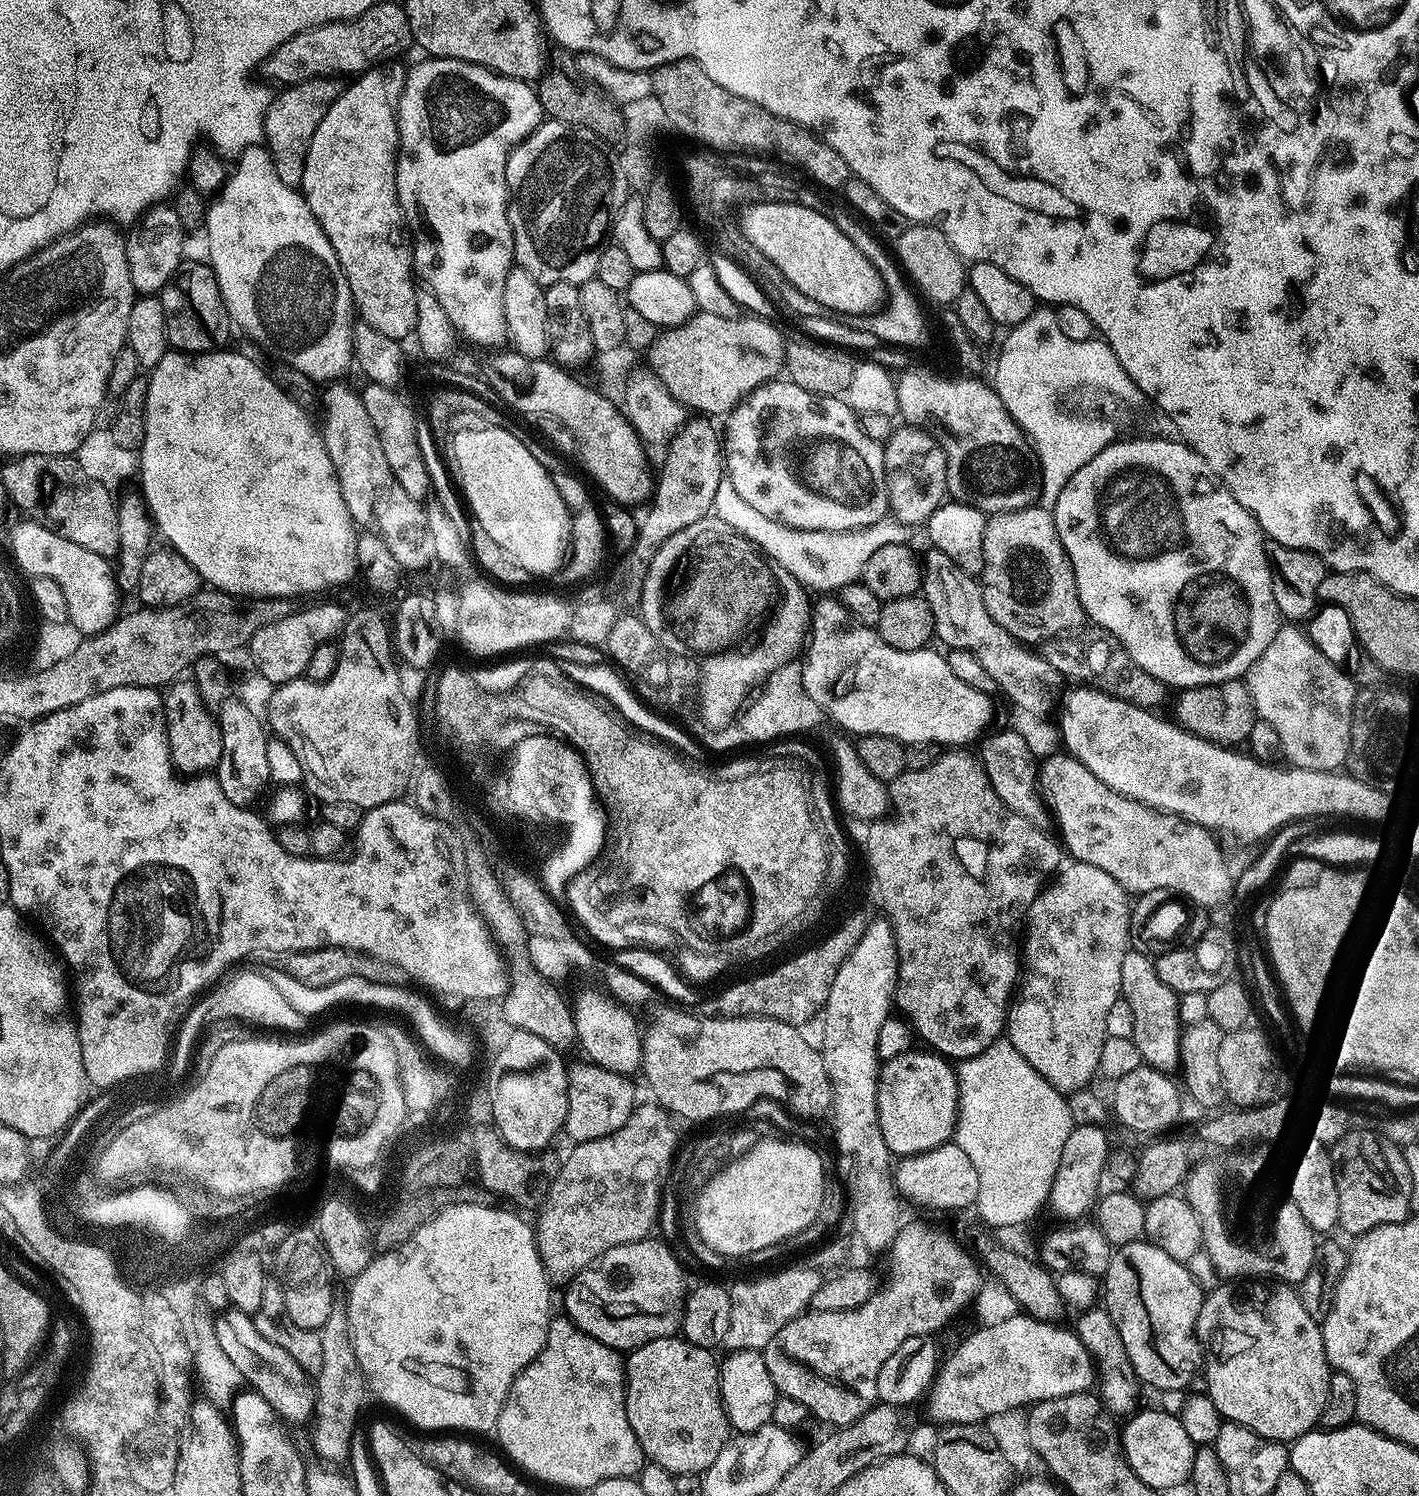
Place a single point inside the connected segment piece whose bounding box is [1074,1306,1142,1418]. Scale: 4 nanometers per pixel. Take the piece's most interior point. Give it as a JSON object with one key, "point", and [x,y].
{"point":[1120,1391]}

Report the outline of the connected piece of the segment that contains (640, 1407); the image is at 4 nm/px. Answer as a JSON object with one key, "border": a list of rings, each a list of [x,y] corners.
{"border":[[[677,1334],[667,1336],[666,1338],[654,1338],[650,1342],[646,1342],[642,1346],[632,1349],[627,1353],[624,1362],[624,1393],[626,1394],[626,1418],[630,1418],[630,1430],[634,1430],[634,1434],[638,1438],[638,1442],[642,1446],[645,1457],[651,1463],[662,1466],[666,1470],[670,1470],[674,1475],[682,1474],[702,1474],[714,1462],[714,1458],[718,1458],[718,1454],[722,1454],[722,1450],[728,1445],[730,1439],[730,1425],[728,1423],[728,1415],[724,1409],[724,1403],[720,1397],[720,1360],[717,1353],[710,1348],[702,1346],[694,1346],[694,1342],[684,1339],[683,1335]]]}

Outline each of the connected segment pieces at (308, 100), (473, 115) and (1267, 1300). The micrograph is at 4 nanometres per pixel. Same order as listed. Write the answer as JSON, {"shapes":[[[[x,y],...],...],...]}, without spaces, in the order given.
{"shapes":[[[[313,78],[301,84],[290,84],[283,89],[281,96],[272,96],[270,106],[264,115],[264,139],[269,154],[274,162],[274,170],[278,170],[278,178],[286,186],[296,188],[302,182],[302,174],[306,166],[306,154],[310,150],[310,138],[314,138],[314,130],[318,130],[318,122],[326,118],[326,110],[330,110],[342,91],[341,85],[332,78]]],[[[445,56],[424,58],[424,61],[422,61],[421,64],[416,64],[413,68],[409,67],[404,77],[404,89],[400,95],[400,101],[396,103],[396,129],[400,135],[400,142],[396,153],[396,193],[400,199],[400,209],[404,211],[404,219],[407,227],[410,229],[411,239],[414,241],[412,244],[412,258],[415,271],[418,273],[419,279],[423,281],[430,291],[432,291],[434,298],[438,298],[438,302],[442,302],[442,310],[446,310],[446,318],[450,318],[450,322],[456,328],[457,333],[459,333],[461,337],[466,336],[472,342],[482,344],[486,350],[499,349],[501,345],[503,345],[500,343],[505,343],[505,341],[508,340],[508,327],[506,326],[506,314],[504,313],[504,295],[506,294],[506,278],[514,266],[514,238],[512,237],[510,222],[508,221],[508,187],[506,186],[506,162],[508,161],[508,153],[511,152],[517,144],[520,144],[521,141],[525,140],[525,138],[541,124],[545,119],[545,116],[543,107],[540,105],[537,96],[537,89],[533,87],[529,81],[515,80],[509,76],[502,76],[498,72],[493,72],[491,68],[483,68],[481,64],[471,64],[465,60],[451,60]]],[[[1236,1278],[1211,1289],[1196,1319],[1197,1329],[1208,1335],[1206,1396],[1225,1421],[1241,1424],[1267,1440],[1291,1442],[1319,1425],[1328,1401],[1332,1372],[1324,1349],[1324,1333],[1313,1313],[1306,1310],[1300,1292],[1283,1282]]]]}

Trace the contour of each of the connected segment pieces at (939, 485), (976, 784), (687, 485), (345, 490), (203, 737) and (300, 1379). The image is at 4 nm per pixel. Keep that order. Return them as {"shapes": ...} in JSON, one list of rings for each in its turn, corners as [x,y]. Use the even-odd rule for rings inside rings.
{"shapes":[[[[900,426],[893,431],[891,440],[883,445],[883,450],[891,515],[903,524],[923,525],[948,496],[944,448],[931,431],[920,426]]],[[[948,750],[943,754],[937,756],[936,761],[933,762],[930,766],[926,766],[926,770],[914,770],[913,772],[904,771],[898,778],[894,778],[888,784],[888,799],[890,801],[890,811],[883,818],[879,820],[873,820],[867,825],[868,828],[868,837],[864,840],[864,852],[868,855],[868,868],[872,871],[872,876],[876,879],[876,884],[880,888],[884,888],[884,908],[883,911],[886,913],[889,920],[904,920],[910,922],[910,950],[914,952],[906,952],[910,956],[906,956],[903,962],[898,966],[898,976],[896,977],[896,993],[894,995],[894,1004],[895,1007],[900,1012],[899,1015],[903,1017],[905,1021],[910,1025],[911,1031],[921,1036],[925,1040],[927,1047],[931,1051],[947,1058],[952,1062],[959,1062],[961,1060],[969,1060],[972,1056],[977,1056],[982,1054],[982,1050],[986,1050],[992,1045],[995,1040],[1001,1039],[1005,1035],[1006,1025],[1008,1023],[1008,1009],[1014,999],[1014,989],[1018,984],[1018,977],[1022,972],[1022,929],[1026,924],[1026,917],[1030,906],[1034,902],[1034,898],[1041,892],[1041,890],[1049,883],[1050,877],[1061,867],[1062,859],[1062,848],[1055,839],[1052,840],[1043,832],[1039,827],[1041,826],[1037,821],[1028,820],[1022,814],[1018,814],[1014,810],[1010,810],[1010,806],[1006,806],[1006,802],[1002,802],[1002,798],[998,798],[998,794],[994,794],[994,790],[990,786],[990,782],[986,778],[984,773],[984,767],[981,766],[979,759],[975,755],[967,756],[967,751],[964,750]]],[[[696,416],[693,417],[692,419],[689,419],[683,428],[681,428],[680,432],[678,433],[678,435],[675,436],[675,438],[672,441],[669,441],[667,450],[668,451],[668,456],[666,458],[666,462],[662,468],[662,472],[660,474],[660,478],[659,478],[659,474],[658,474],[658,479],[656,482],[656,487],[654,490],[654,495],[652,498],[652,503],[654,502],[654,508],[650,509],[646,518],[643,520],[643,518],[639,521],[639,536],[636,539],[635,542],[635,546],[632,548],[631,551],[629,551],[628,553],[623,553],[617,560],[619,560],[618,562],[618,566],[619,568],[622,570],[622,576],[620,578],[623,586],[624,586],[624,600],[627,604],[627,606],[632,609],[629,611],[637,611],[640,607],[640,602],[641,602],[641,594],[642,594],[642,588],[645,585],[645,580],[646,580],[646,574],[649,573],[649,568],[650,568],[650,564],[653,562],[653,556],[654,554],[657,553],[658,549],[661,548],[662,543],[665,542],[666,538],[670,538],[671,534],[676,534],[677,532],[679,532],[679,530],[684,530],[685,528],[687,528],[687,526],[692,526],[694,524],[694,522],[698,522],[700,520],[705,520],[707,519],[710,515],[711,512],[713,511],[713,502],[714,502],[714,495],[717,494],[717,490],[718,490],[718,482],[720,482],[721,480],[724,479],[724,466],[723,466],[723,453],[722,453],[722,444],[720,441],[720,436],[718,432],[715,432],[713,426],[710,424],[712,423],[709,419],[700,417],[700,416]]],[[[344,382],[329,383],[325,387],[328,389],[324,393],[321,391],[318,396],[319,407],[324,407],[324,421],[319,421],[318,431],[324,438],[330,462],[334,462],[342,498],[346,498],[350,506],[369,504],[372,507],[375,531],[390,546],[390,554],[394,554],[401,569],[424,568],[436,560],[427,511],[422,507],[421,501],[412,500],[410,494],[406,494],[406,490],[398,486],[398,478],[394,478],[394,470],[390,470],[386,454],[382,454],[378,430],[374,430],[374,422],[370,422],[366,406],[362,406],[360,392],[342,383]]],[[[181,678],[167,685],[163,697],[164,724],[168,727],[168,749],[173,769],[188,778],[211,773],[220,763],[222,754],[222,734],[217,717],[203,705],[202,697],[191,679]]],[[[233,1308],[226,1310],[214,1319],[216,1338],[241,1379],[260,1397],[265,1398],[266,1402],[270,1402],[273,1410],[285,1421],[293,1420],[296,1424],[303,1420],[311,1421],[316,1410],[316,1390],[298,1362],[294,1362],[286,1350],[263,1338],[258,1333],[255,1319],[249,1313]]]]}

